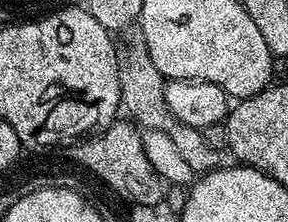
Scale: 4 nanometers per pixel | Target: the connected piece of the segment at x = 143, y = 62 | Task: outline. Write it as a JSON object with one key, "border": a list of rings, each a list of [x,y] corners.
{"border":[[[134,35],[131,41],[119,40],[116,48],[118,50],[118,78],[122,92],[121,108],[125,112],[127,109],[131,113],[129,116],[143,130],[164,131],[164,135],[168,135],[168,139],[172,139],[176,151],[180,151],[181,157],[188,162],[188,167],[192,167],[195,175],[205,175],[219,168],[220,154],[212,151],[212,147],[208,147],[208,143],[204,143],[202,130],[193,129],[180,123],[180,119],[176,119],[176,115],[172,115],[168,111],[164,99],[166,81],[160,75],[160,71],[156,71],[156,63],[152,63],[152,55],[148,55],[146,40],[140,35]]]}

